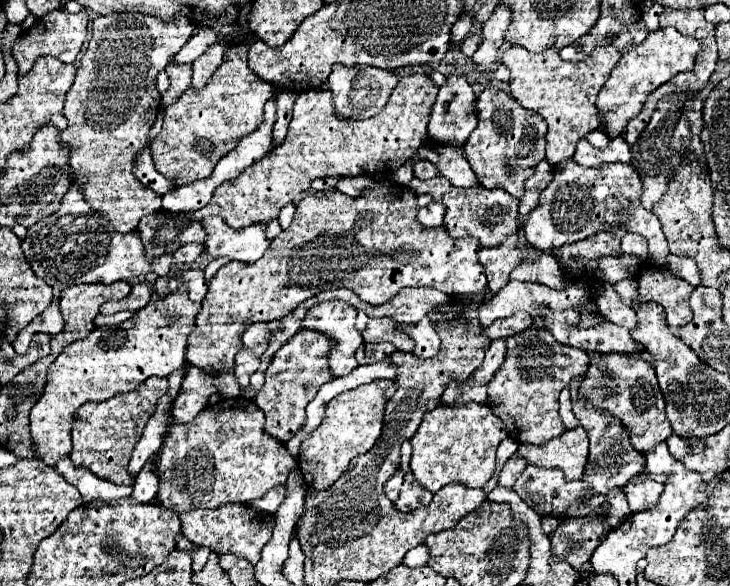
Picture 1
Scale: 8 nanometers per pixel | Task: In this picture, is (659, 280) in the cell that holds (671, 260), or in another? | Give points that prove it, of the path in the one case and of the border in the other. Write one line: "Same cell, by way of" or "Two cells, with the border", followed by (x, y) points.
Two cells, with the border (664, 266), (668, 271), (681, 277), (695, 288)

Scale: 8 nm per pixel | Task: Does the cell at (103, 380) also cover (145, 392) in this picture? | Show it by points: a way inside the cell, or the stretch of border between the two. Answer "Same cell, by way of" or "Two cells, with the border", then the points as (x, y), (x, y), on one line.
Two cells, with the border (73, 426), (75, 412), (84, 403), (107, 401), (118, 393), (133, 391), (140, 383), (143, 383), (150, 377), (168, 378)

